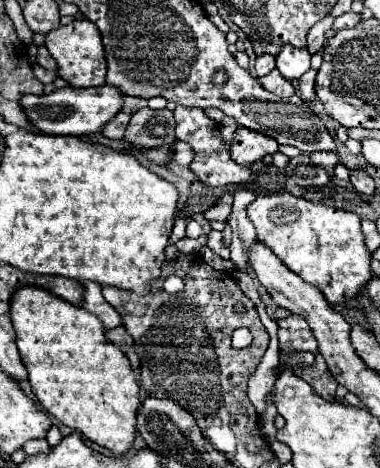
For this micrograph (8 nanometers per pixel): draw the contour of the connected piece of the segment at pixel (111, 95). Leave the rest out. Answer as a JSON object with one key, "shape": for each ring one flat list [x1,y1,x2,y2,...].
{"shape":[[102,84,98,88,60,88,48,96,22,96,20,104,34,126,42,134,62,134,62,136,84,136,102,130,124,104,124,94,110,84]]}

